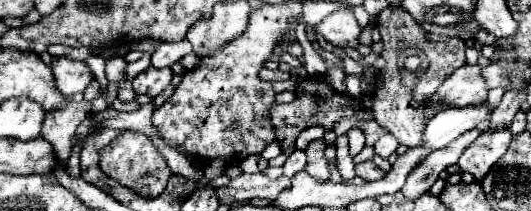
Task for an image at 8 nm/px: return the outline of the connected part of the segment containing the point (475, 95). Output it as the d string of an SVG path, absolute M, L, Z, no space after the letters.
M462 66L444 84L438 88L434 96L430 96L424 104L424 118L430 120L440 110L458 108L458 106L474 106L484 102L488 90L484 86L484 78L480 76L480 66Z

